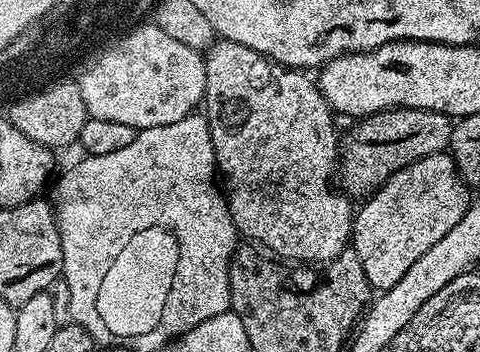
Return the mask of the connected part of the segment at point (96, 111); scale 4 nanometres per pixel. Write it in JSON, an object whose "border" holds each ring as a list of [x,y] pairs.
{"border":[[[155,24],[144,25],[137,25],[123,36],[117,37],[112,43],[117,42],[109,50],[102,51],[96,59],[92,58],[83,67],[84,75],[78,78],[78,85],[89,118],[130,124],[130,128],[139,132],[146,128],[158,128],[162,124],[174,124],[187,114],[193,113],[199,107],[196,105],[204,102],[206,68],[203,53],[194,48],[186,48],[186,44],[166,36],[166,32],[162,32],[162,28],[158,28]]]}

